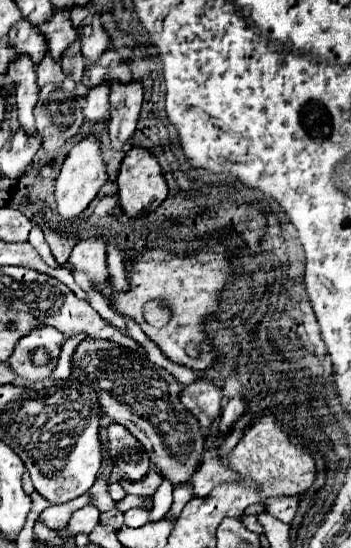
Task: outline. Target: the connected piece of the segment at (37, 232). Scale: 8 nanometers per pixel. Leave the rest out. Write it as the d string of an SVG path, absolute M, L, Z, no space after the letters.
M34 226L28 237L28 242L35 248L35 250L39 253L40 257L53 268L60 268L62 265L58 264L54 259L49 244L47 243L44 234L39 226Z

